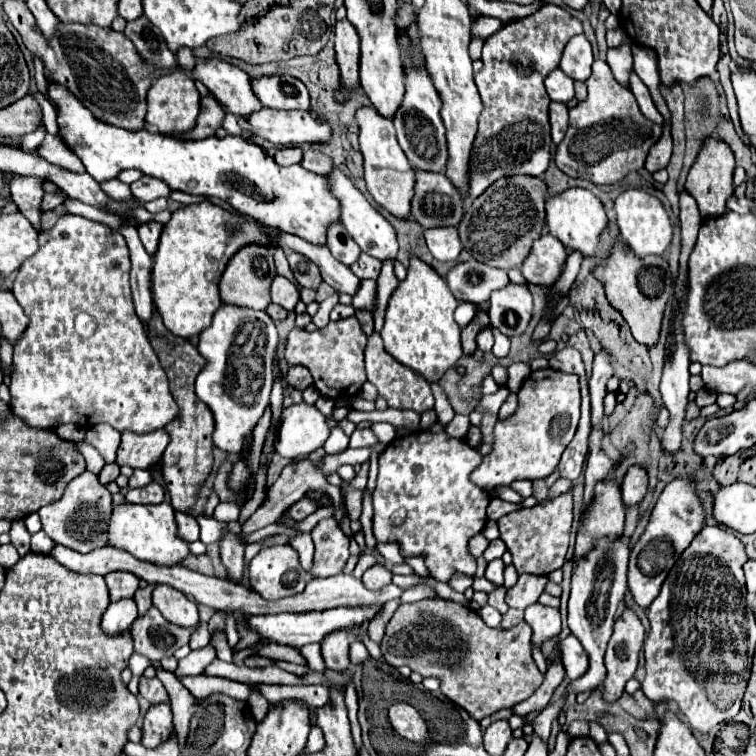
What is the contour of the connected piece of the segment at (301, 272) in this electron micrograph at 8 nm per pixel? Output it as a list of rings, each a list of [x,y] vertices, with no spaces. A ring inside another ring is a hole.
[[[288,253],[288,263],[290,269],[294,273],[294,279],[302,285],[302,287],[312,287],[316,289],[320,285],[320,273],[318,267],[312,261],[306,261],[306,257],[298,255],[298,253]]]

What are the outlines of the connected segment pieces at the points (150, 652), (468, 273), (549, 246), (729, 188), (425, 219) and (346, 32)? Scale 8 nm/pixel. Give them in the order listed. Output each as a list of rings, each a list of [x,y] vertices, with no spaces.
[[[150,607],[146,615],[140,615],[140,617],[132,623],[130,635],[132,635],[132,641],[134,641],[134,653],[140,653],[140,655],[148,657],[150,661],[160,661],[162,657],[170,657],[178,647],[186,645],[192,631],[194,631],[194,629],[182,629],[182,627],[170,625],[170,623],[158,613],[156,607]]]
[[[476,259],[452,267],[446,275],[446,281],[458,301],[470,303],[486,303],[494,291],[510,285],[504,269],[488,267]]]
[[[550,233],[534,241],[528,259],[522,263],[522,275],[528,283],[550,287],[560,277],[564,263],[568,259],[566,247]]]
[[[706,137],[704,147],[698,153],[698,159],[692,165],[692,169],[688,173],[688,181],[686,181],[686,191],[696,199],[700,215],[704,219],[720,217],[726,211],[726,203],[734,195],[734,183],[732,183],[734,167],[736,167],[736,163],[734,163],[734,155],[732,155],[730,147],[724,141]]]
[[[418,169],[410,215],[424,229],[458,225],[464,215],[464,201],[444,173]]]
[[[350,21],[336,23],[336,63],[340,67],[340,87],[334,93],[338,103],[346,103],[348,97],[360,87],[358,61],[360,61],[360,39],[352,29]]]

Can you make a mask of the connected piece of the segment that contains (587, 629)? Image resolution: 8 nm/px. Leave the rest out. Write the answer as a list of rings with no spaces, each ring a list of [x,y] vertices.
[[[620,539],[610,543],[610,541],[600,541],[594,547],[594,553],[590,557],[586,555],[584,559],[576,561],[574,575],[572,575],[572,591],[568,599],[568,627],[570,631],[578,637],[582,643],[584,651],[588,653],[588,671],[570,681],[566,687],[566,695],[570,693],[580,693],[580,691],[592,691],[600,687],[606,679],[606,667],[604,667],[604,651],[606,643],[612,635],[612,625],[614,625],[614,615],[618,609],[618,603],[622,601],[626,593],[626,571],[628,571],[628,545],[624,545]]]

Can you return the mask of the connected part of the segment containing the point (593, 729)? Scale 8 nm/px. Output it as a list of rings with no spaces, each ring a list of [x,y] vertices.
[[[596,721],[589,722],[590,730],[589,737],[594,739],[594,741],[601,745],[606,742],[608,739],[608,733],[604,730],[604,728]]]

